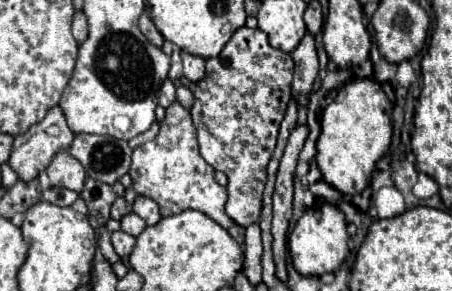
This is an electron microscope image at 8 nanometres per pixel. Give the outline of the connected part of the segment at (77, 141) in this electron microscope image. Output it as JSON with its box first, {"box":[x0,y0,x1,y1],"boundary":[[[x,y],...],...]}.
{"box":[69,134,131,184],"boundary":[[[75,134],[69,154],[77,158],[91,178],[115,184],[123,174],[129,172],[131,148],[127,140],[97,134]]]}

